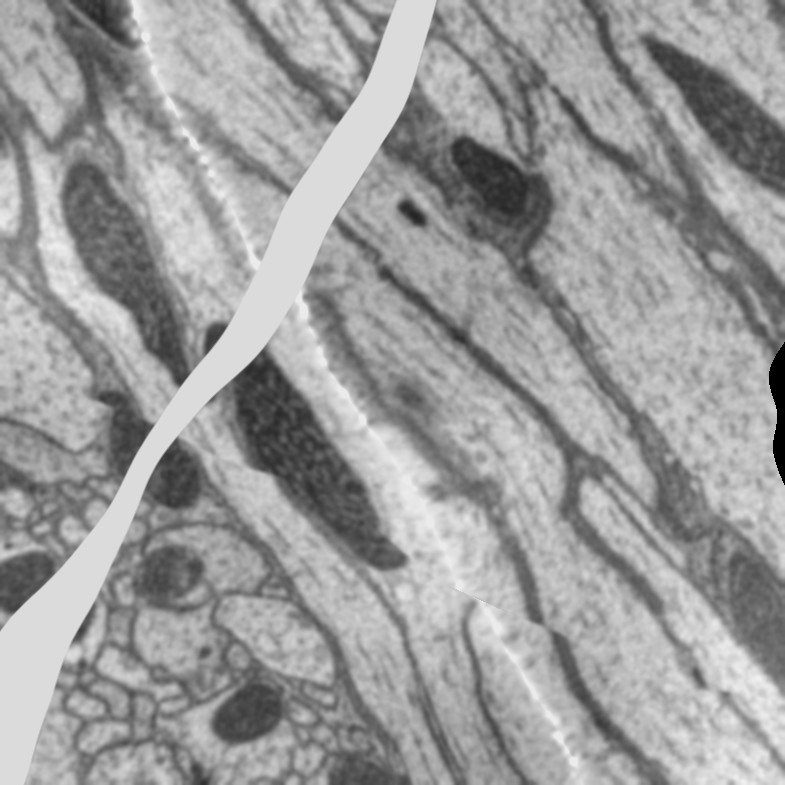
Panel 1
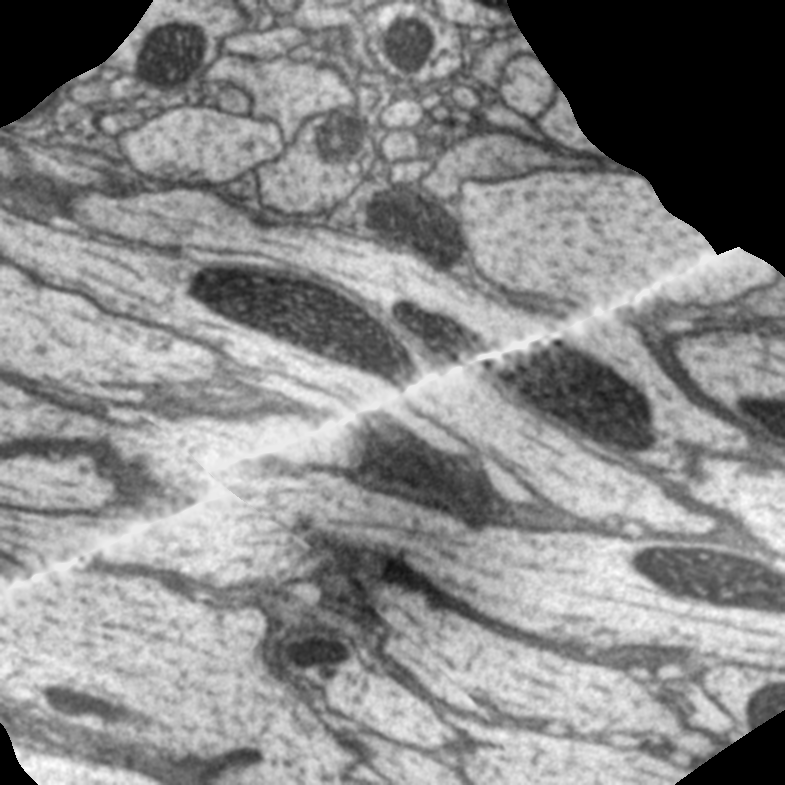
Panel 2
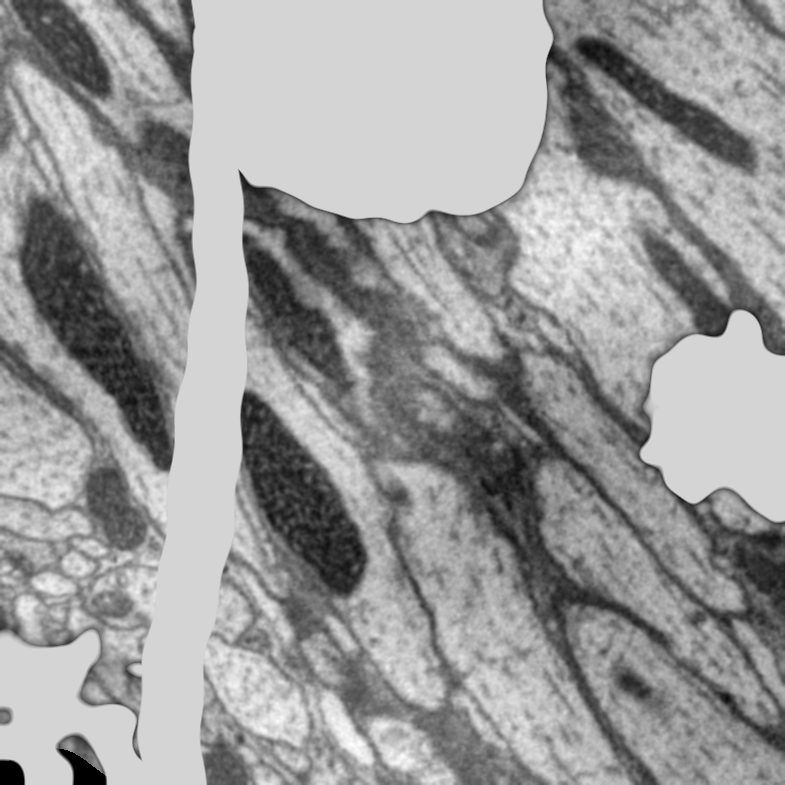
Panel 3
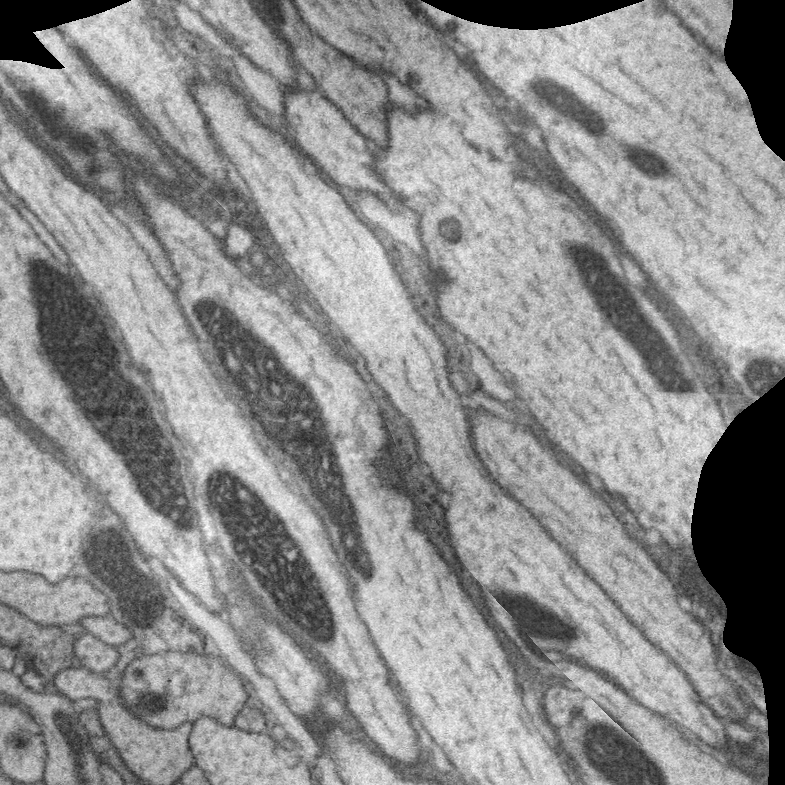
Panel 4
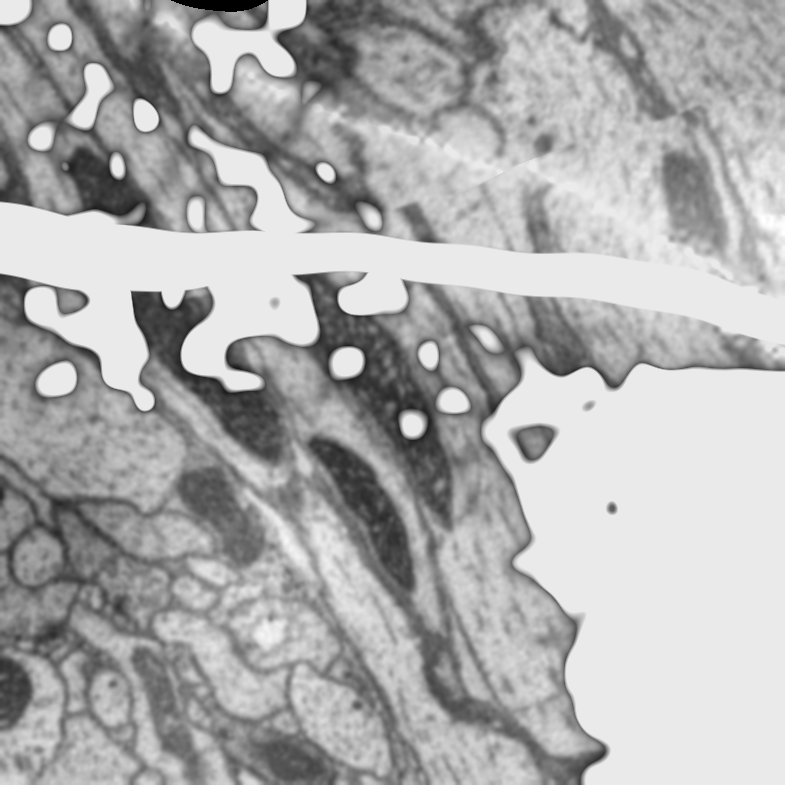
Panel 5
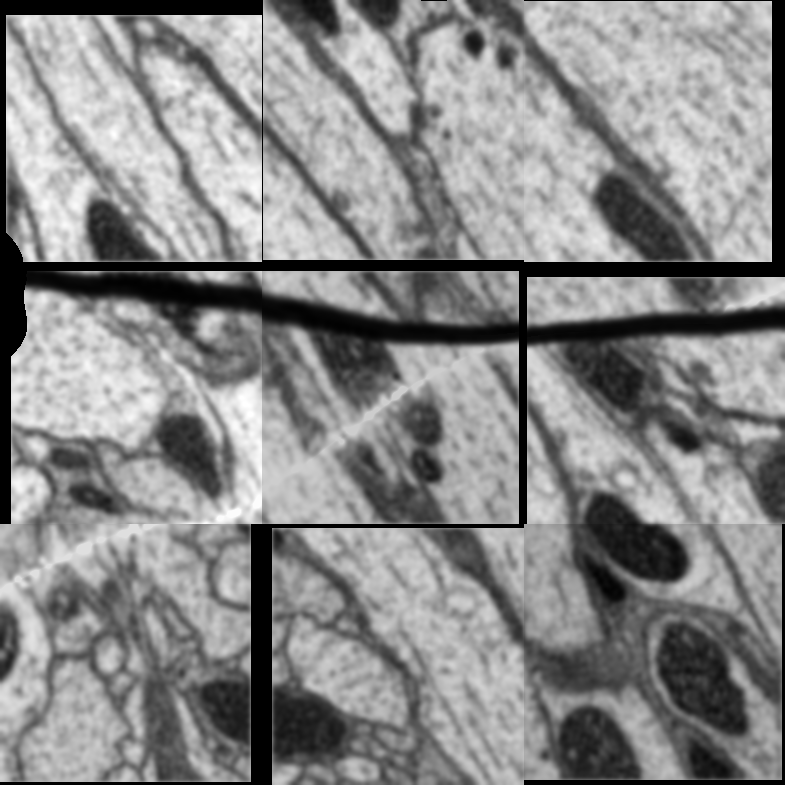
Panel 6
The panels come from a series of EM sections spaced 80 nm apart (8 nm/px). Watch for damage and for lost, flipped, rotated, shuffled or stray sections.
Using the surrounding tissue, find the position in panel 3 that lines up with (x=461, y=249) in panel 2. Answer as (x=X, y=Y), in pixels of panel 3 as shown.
(x=92, y=474)

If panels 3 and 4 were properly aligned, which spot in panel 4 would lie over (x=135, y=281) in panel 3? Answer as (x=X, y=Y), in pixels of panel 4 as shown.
(x=155, y=349)

